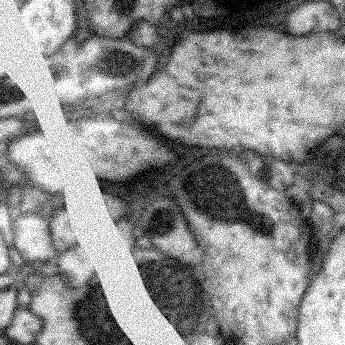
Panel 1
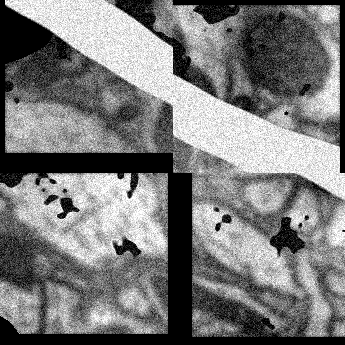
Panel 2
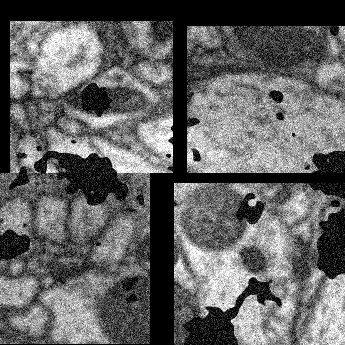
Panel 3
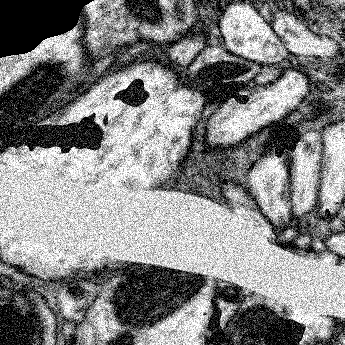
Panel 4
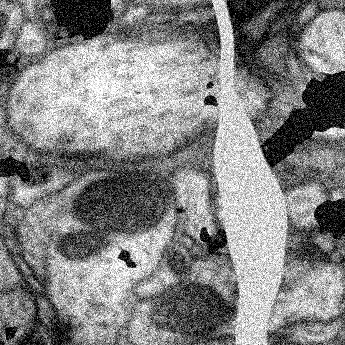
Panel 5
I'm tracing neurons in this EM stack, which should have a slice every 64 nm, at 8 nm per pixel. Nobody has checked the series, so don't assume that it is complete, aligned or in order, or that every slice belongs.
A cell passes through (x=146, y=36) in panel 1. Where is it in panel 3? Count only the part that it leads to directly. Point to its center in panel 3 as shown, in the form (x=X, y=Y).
(x=162, y=74)

